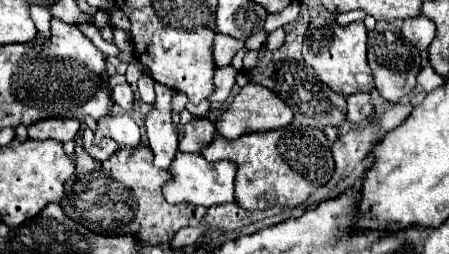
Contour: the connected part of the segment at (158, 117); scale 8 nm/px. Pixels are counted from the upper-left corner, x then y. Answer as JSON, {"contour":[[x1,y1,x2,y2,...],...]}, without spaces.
{"contour":[[156,83,156,103,144,121,148,145,154,153,154,165,160,169,170,169,170,163,178,151,178,131,172,123,170,99,172,91,162,87,162,83]]}

